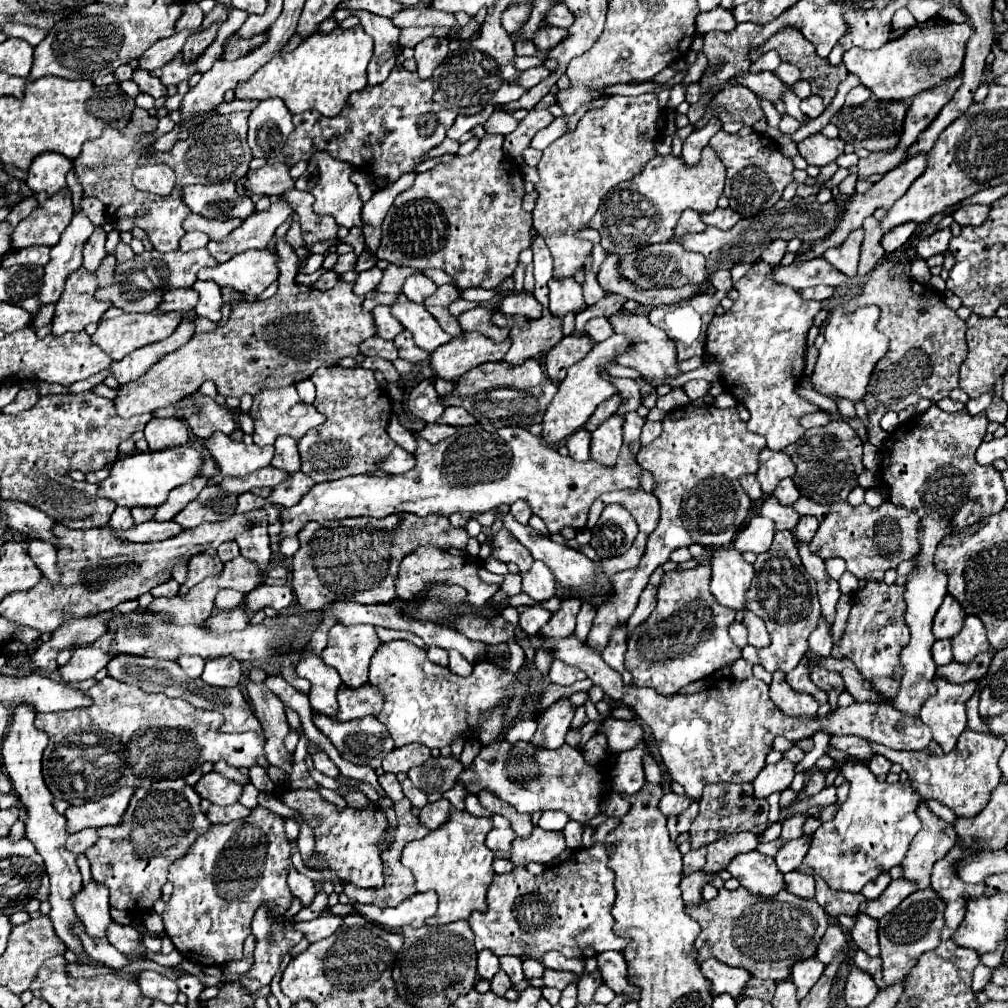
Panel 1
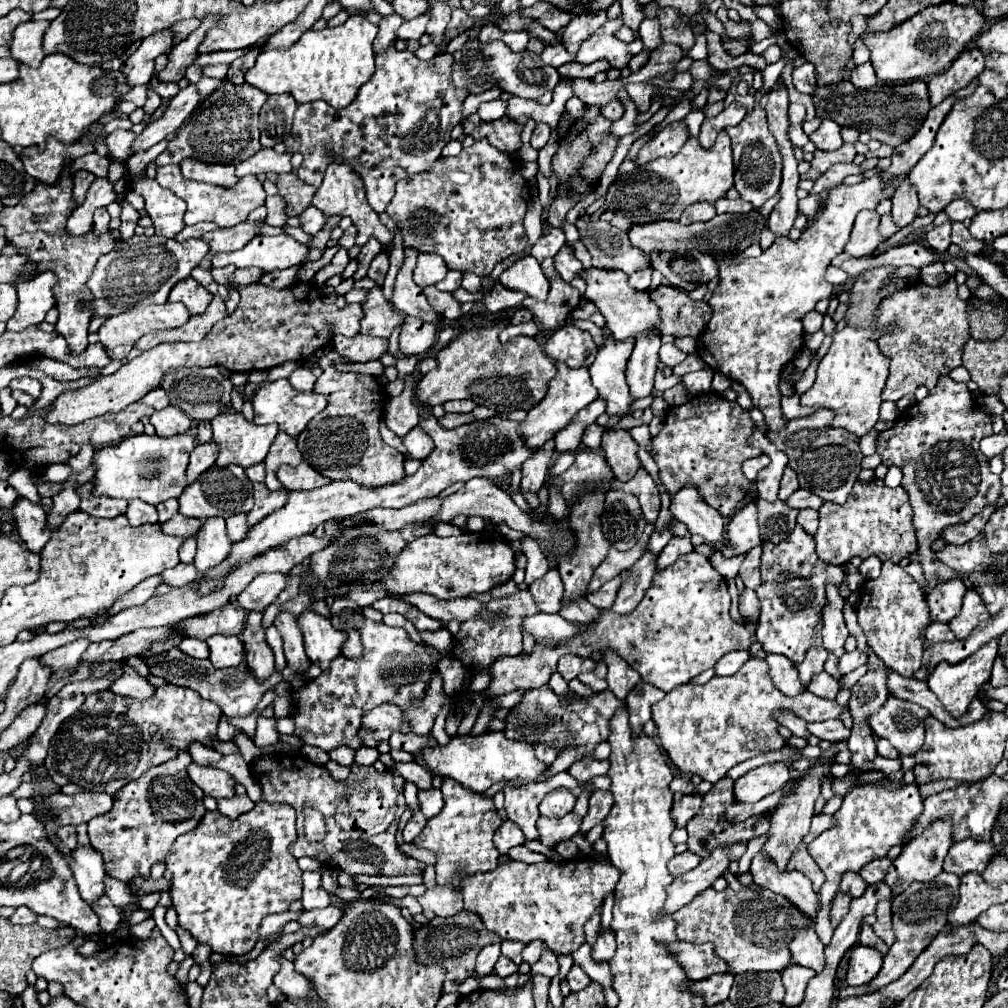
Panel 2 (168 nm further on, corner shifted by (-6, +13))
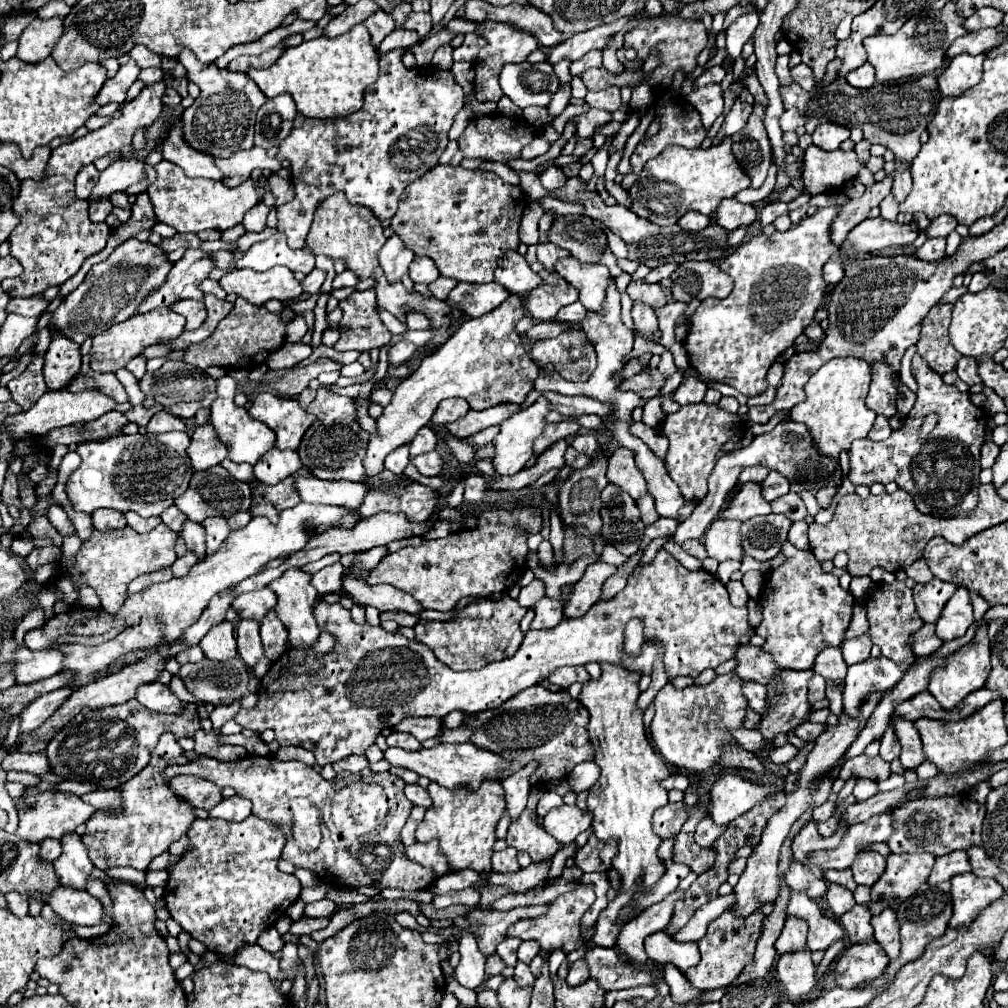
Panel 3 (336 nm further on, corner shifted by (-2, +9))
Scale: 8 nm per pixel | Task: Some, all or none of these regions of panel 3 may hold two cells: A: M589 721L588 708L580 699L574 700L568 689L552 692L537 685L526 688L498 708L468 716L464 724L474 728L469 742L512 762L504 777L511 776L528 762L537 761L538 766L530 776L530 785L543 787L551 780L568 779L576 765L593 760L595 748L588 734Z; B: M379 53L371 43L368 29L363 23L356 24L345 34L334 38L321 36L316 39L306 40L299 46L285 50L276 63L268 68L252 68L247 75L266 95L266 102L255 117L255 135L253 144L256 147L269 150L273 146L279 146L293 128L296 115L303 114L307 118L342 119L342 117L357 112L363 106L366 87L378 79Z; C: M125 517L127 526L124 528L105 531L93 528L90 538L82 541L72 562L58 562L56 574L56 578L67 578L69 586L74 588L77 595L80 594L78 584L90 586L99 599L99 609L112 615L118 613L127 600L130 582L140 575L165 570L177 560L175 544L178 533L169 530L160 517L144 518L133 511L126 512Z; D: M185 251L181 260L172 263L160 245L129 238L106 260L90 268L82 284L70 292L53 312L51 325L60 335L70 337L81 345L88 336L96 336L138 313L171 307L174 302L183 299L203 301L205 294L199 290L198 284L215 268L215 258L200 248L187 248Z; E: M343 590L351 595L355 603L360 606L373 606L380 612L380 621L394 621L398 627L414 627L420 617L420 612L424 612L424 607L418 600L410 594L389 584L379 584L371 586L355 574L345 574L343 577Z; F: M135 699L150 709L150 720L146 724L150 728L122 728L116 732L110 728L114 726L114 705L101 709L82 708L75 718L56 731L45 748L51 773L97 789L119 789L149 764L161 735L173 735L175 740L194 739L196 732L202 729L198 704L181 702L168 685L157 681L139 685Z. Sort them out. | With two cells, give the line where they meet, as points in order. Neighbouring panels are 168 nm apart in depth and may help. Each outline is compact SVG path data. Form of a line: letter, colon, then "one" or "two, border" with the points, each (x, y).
A: one
B: two, border (267, 99), (286, 92), (291, 96), (299, 112)
C: two, border (161, 523), (158, 523), (151, 530), (144, 532), (138, 532), (127, 525)
D: two, border (173, 263), (165, 281), (137, 308), (139, 312)
E: two, border (380, 613), (382, 611), (403, 611), (418, 617)
F: two, border (183, 703), (177, 712), (151, 711)

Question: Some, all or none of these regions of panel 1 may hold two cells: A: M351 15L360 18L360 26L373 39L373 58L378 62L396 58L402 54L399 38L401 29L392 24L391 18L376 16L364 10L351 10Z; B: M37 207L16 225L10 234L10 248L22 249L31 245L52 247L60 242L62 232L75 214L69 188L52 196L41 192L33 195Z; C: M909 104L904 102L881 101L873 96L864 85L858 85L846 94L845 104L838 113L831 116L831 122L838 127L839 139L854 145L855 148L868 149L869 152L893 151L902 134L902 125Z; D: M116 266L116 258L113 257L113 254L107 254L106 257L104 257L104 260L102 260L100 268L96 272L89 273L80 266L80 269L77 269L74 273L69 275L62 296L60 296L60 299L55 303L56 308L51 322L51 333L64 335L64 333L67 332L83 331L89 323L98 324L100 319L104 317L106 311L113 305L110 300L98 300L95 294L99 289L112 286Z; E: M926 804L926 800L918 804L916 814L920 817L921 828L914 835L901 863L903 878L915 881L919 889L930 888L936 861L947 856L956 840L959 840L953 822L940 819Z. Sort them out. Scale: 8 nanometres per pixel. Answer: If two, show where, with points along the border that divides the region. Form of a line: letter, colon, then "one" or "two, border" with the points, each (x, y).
A: one
B: one
C: two, border (871, 94), (860, 104), (845, 104)
D: one
E: one

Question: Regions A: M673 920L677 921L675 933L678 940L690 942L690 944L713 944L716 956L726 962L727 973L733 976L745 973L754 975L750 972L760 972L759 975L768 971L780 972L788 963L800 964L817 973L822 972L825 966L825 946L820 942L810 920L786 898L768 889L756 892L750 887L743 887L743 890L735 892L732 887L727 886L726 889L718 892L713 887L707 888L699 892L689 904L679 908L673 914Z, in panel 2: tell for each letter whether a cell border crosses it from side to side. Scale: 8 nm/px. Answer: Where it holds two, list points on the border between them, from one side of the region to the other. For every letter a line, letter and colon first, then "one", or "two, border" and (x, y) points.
A: two, border (811, 926), (802, 927), (797, 930), (789, 941), (788, 950), (791, 962)

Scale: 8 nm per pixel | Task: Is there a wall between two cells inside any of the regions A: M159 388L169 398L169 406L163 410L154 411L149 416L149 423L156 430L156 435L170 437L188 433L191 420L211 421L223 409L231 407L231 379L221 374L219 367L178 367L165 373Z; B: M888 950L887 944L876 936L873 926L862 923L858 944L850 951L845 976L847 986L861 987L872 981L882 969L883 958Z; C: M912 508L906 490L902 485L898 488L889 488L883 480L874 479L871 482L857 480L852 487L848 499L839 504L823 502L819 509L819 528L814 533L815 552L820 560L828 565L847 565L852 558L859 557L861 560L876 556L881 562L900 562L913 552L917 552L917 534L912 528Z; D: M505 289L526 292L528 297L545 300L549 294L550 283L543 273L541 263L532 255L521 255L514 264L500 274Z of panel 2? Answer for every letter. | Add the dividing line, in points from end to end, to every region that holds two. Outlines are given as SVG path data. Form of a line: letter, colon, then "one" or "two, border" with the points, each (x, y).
A: two, border (169, 405), (179, 407), (191, 419)
B: two, border (858, 944), (873, 946), (883, 955)
C: one
D: one

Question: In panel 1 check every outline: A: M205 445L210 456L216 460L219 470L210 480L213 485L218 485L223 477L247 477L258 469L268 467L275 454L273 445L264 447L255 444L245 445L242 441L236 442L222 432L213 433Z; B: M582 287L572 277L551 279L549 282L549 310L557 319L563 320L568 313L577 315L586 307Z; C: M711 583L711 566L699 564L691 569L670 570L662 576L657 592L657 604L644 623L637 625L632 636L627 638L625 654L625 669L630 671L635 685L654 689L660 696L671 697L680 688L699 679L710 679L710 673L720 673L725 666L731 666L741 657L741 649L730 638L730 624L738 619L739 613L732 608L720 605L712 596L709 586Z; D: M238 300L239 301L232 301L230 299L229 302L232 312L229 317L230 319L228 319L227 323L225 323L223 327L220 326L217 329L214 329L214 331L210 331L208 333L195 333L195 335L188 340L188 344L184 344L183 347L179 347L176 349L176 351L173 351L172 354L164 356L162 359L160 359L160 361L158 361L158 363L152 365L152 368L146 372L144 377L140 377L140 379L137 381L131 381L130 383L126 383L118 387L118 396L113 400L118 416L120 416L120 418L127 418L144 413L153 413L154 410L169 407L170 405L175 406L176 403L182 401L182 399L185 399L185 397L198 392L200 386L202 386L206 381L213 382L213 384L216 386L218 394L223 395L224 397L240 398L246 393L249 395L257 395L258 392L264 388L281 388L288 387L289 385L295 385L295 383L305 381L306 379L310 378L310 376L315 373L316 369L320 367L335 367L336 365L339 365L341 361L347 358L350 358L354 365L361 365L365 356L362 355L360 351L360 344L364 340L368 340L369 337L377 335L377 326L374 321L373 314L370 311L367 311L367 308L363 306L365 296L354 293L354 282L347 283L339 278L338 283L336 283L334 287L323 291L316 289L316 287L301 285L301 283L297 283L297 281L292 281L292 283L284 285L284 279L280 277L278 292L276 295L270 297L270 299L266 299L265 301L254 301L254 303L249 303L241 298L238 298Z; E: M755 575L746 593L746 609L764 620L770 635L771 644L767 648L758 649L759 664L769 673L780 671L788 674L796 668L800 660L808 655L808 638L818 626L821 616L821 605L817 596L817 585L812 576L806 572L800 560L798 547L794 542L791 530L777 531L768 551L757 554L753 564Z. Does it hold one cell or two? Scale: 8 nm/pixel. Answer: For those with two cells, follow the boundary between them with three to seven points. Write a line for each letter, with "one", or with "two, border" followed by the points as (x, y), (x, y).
A: one
B: one
C: one
D: one
E: one

